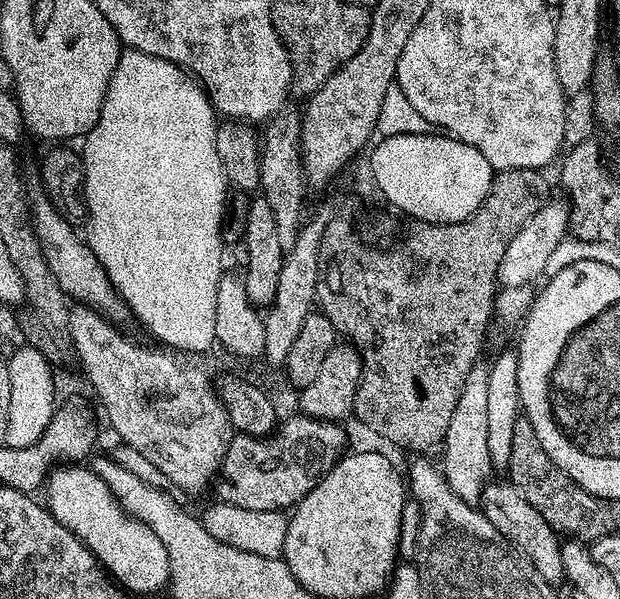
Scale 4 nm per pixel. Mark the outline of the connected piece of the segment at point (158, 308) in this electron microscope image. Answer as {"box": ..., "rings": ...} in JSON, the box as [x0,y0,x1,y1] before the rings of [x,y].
{"box":[80,48,228,356],"rings":[[[129,48],[123,49],[122,55],[118,57],[116,68],[110,77],[110,83],[106,89],[106,95],[102,101],[102,111],[98,117],[98,123],[84,135],[84,141],[81,143],[80,153],[82,156],[82,172],[84,175],[84,197],[86,199],[86,212],[88,215],[88,223],[90,222],[90,238],[88,234],[88,245],[96,257],[100,260],[100,264],[104,268],[104,272],[108,276],[108,280],[112,280],[112,284],[117,288],[118,293],[122,295],[126,305],[130,307],[130,313],[136,319],[139,318],[152,333],[155,334],[159,343],[165,344],[167,347],[173,348],[179,352],[189,352],[195,356],[201,355],[201,350],[206,350],[211,345],[212,347],[216,342],[216,288],[220,284],[224,273],[222,267],[222,258],[224,262],[224,243],[220,236],[220,224],[222,223],[223,214],[228,210],[228,183],[224,176],[224,168],[220,164],[220,156],[216,156],[216,111],[213,104],[210,102],[210,97],[206,95],[205,90],[191,75],[187,74],[185,70],[181,70],[176,64],[172,64],[163,58],[156,56],[148,56],[148,52],[140,52],[139,50],[132,50]]]}

